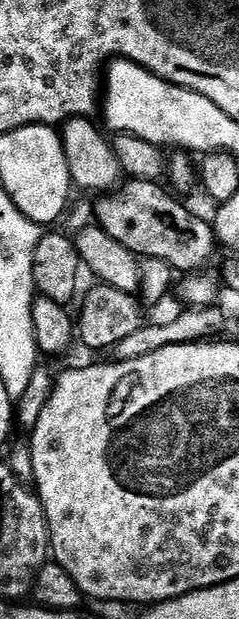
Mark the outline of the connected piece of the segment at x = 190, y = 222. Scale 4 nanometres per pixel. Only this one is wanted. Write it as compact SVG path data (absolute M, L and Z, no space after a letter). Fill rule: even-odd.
M126 180L117 192L99 197L94 206L97 225L102 227L112 240L124 244L131 255L143 259L159 258L175 271L198 272L202 265L214 254L216 235L213 225L197 218L186 206L181 206L173 193L165 194L157 182ZM122 190L122 191L121 191ZM119 193L119 194L118 194Z

